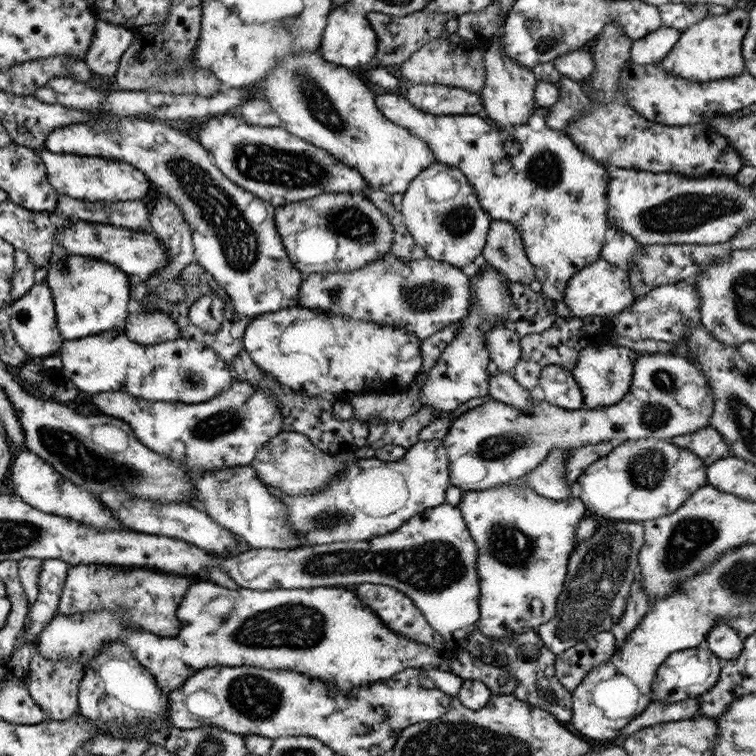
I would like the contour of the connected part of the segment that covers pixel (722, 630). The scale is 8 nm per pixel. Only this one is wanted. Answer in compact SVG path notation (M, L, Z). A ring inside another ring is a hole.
M717 623L708 627L708 633L705 635L702 647L710 650L723 662L728 662L739 656L743 648L743 641L736 630L727 624Z

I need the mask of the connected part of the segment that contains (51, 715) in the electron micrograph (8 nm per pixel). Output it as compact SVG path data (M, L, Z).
M34 643L27 645L27 652L29 652L28 675L29 684L26 686L29 692L29 697L32 698L33 703L45 712L47 721L67 721L73 717L77 705L77 694L79 689L79 682L83 677L83 666L74 660L68 658L60 658L56 662L51 662L48 658L43 658L36 648Z

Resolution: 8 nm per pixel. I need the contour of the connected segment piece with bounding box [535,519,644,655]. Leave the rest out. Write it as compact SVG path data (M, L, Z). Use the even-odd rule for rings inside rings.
M602 519L595 532L571 551L565 580L556 600L555 616L536 628L542 645L553 654L576 642L609 631L620 619L638 572L638 550L643 542L642 523Z

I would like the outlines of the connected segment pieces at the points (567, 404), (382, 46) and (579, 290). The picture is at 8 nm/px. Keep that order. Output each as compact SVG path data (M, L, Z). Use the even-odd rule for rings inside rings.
M547 365L538 374L536 384L543 392L543 400L559 408L577 410L582 396L570 371L557 365Z
M421 9L417 12L412 12L405 16L389 16L388 14L381 14L380 12L368 12L366 14L371 30L375 32L376 36L376 51L374 60L378 66L385 65L400 65L405 62L409 55L421 48L428 39L433 37L446 38L457 30L457 17L451 13L432 13Z
M602 259L583 266L583 269L573 274L567 281L562 296L562 301L567 305L570 314L581 318L603 315L613 317L625 310L634 299L624 269Z

